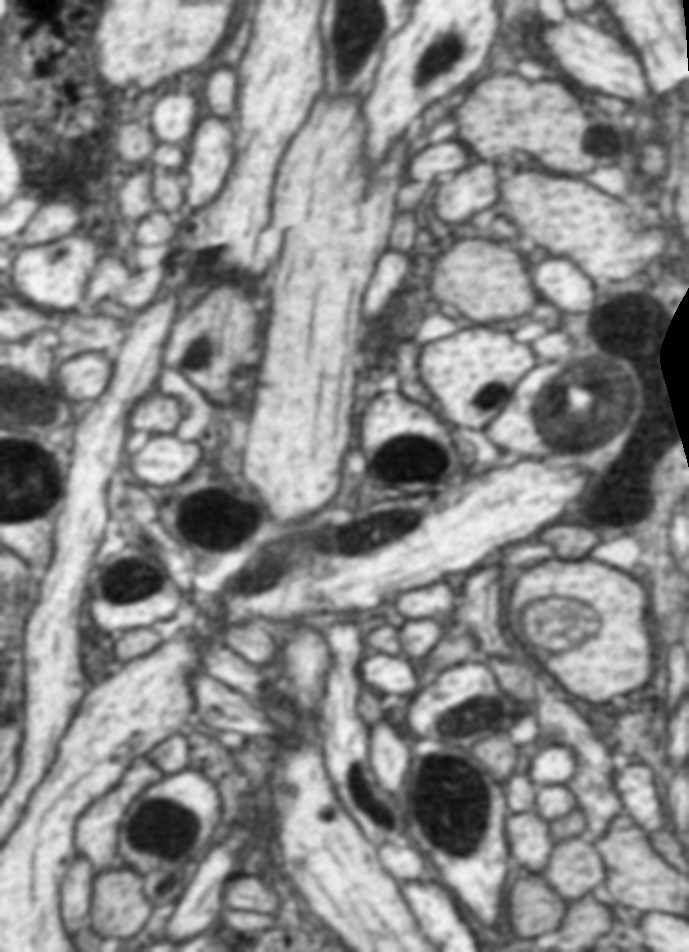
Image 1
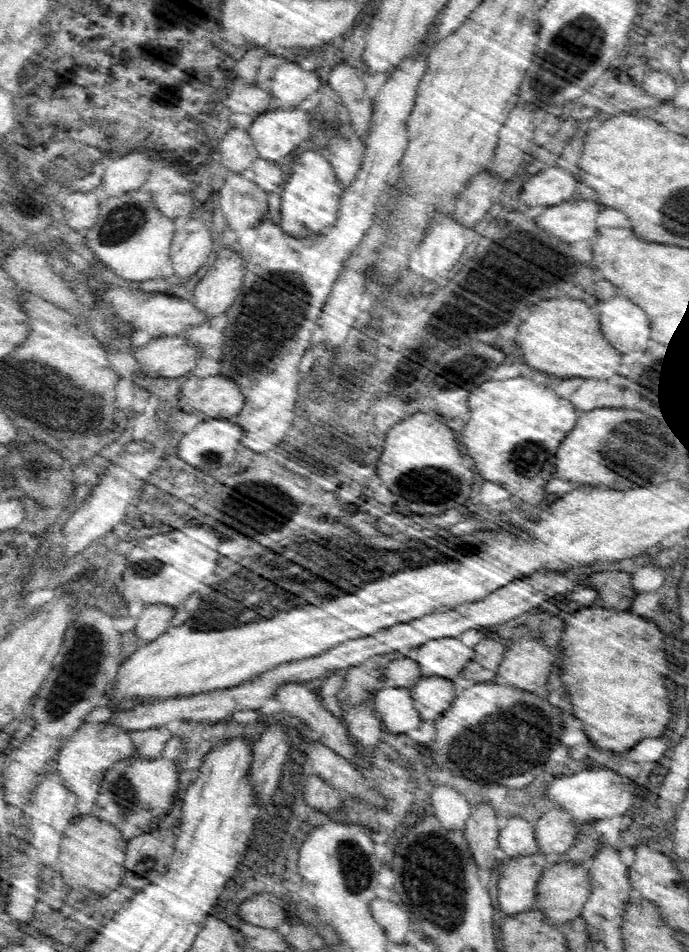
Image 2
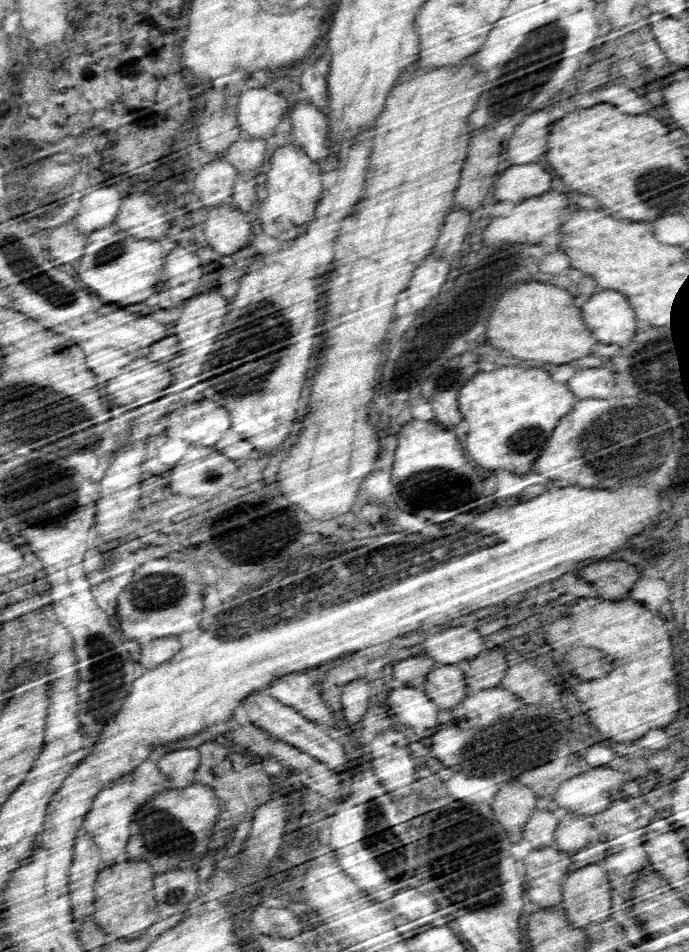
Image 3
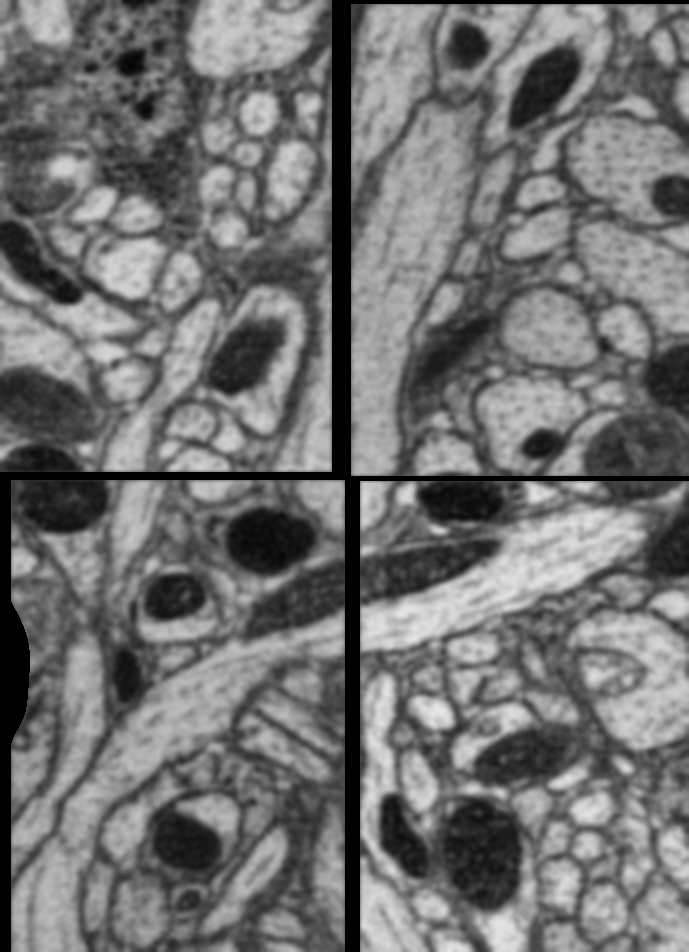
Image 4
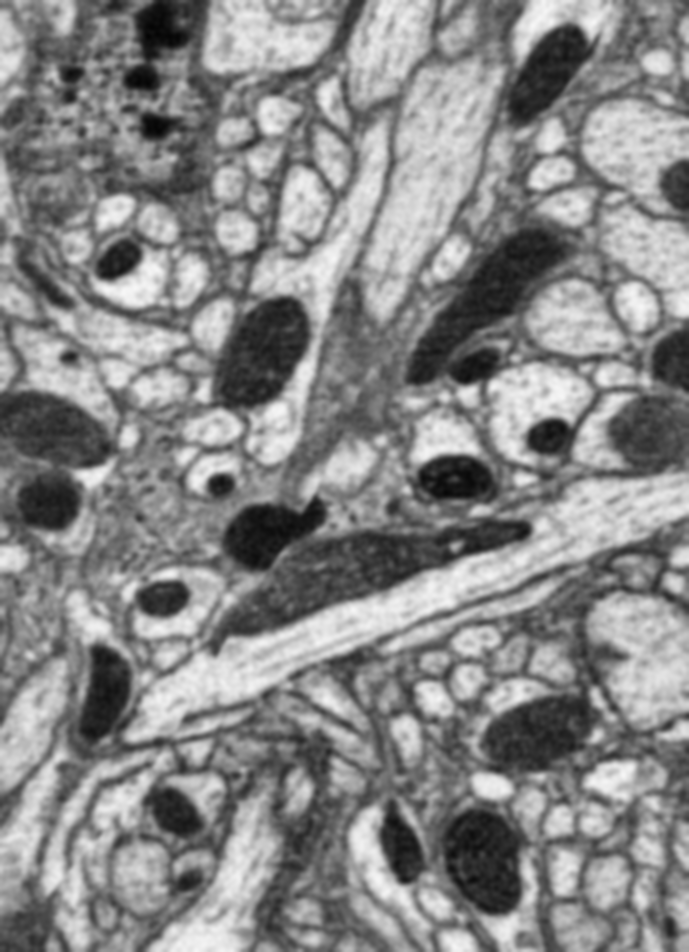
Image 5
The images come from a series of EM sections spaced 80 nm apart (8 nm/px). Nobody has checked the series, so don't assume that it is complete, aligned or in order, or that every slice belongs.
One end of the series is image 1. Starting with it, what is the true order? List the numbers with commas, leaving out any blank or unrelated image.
1, 4, 3, 5, 2

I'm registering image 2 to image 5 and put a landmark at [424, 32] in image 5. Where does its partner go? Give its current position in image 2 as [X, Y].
[440, 21]

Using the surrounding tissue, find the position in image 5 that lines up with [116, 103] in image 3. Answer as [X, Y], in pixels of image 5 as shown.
[127, 112]

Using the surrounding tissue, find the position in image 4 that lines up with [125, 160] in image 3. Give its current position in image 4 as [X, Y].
[129, 154]

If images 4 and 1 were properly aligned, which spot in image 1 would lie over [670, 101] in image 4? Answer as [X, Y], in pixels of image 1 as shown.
[567, 60]

